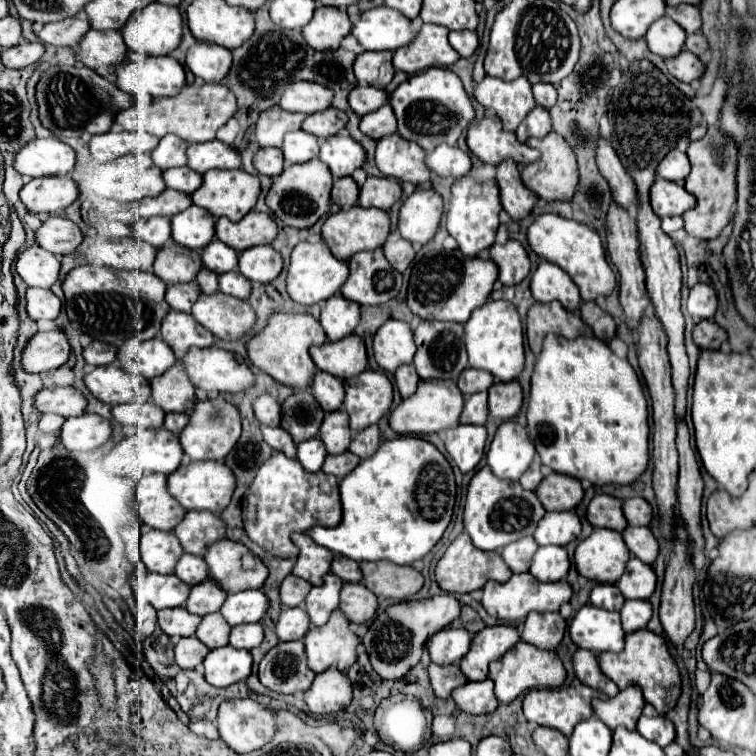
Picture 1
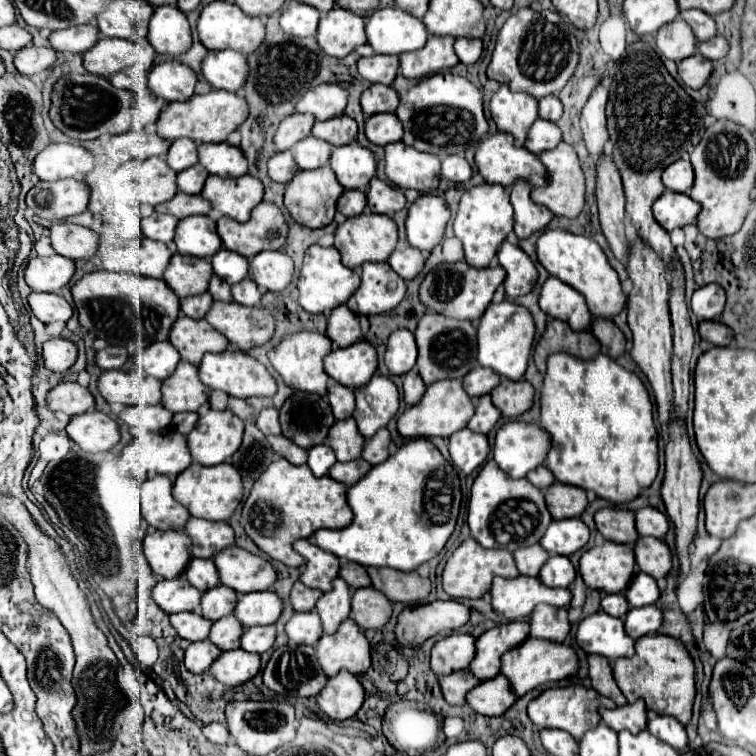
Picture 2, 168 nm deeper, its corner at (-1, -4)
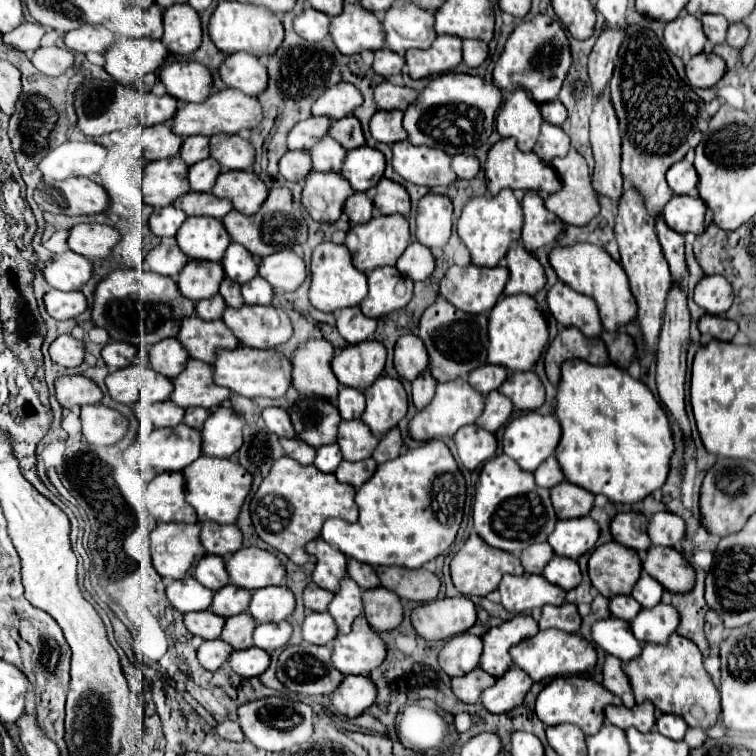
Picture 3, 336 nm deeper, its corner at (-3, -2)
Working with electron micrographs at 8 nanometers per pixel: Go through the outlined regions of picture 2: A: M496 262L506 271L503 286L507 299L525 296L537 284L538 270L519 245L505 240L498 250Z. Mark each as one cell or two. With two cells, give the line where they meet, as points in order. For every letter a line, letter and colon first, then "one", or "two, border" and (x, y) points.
A: one

